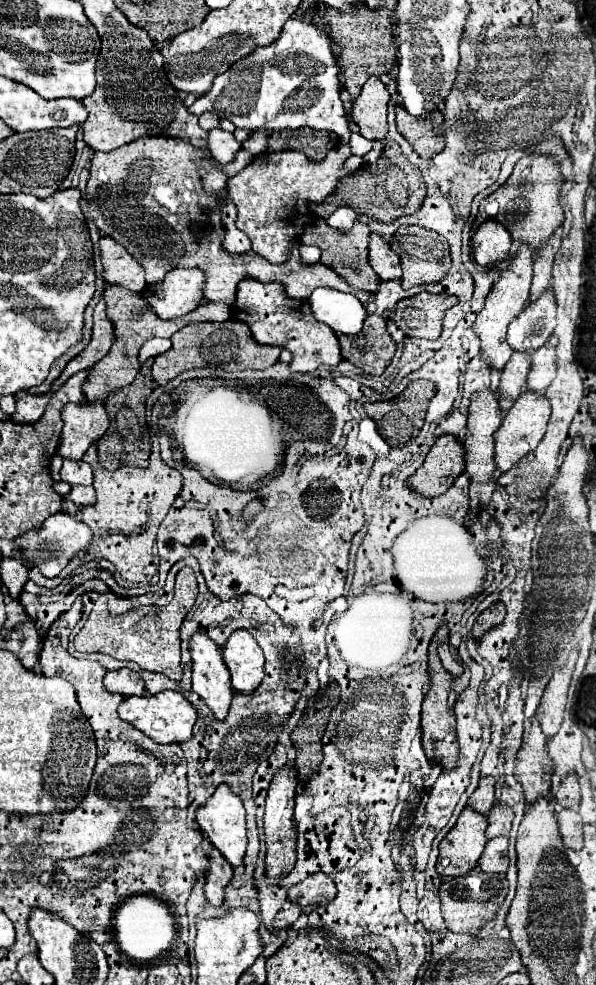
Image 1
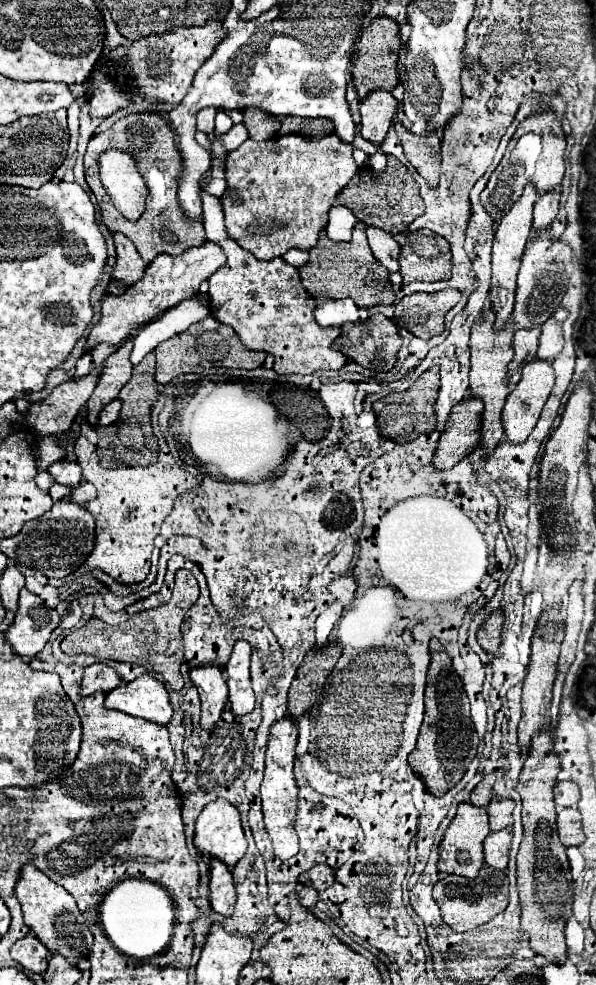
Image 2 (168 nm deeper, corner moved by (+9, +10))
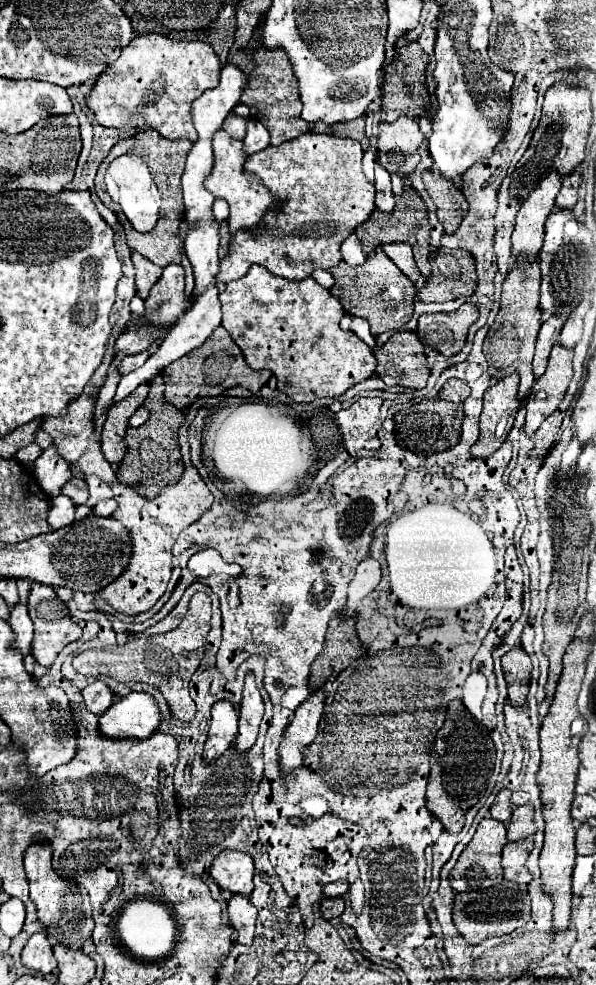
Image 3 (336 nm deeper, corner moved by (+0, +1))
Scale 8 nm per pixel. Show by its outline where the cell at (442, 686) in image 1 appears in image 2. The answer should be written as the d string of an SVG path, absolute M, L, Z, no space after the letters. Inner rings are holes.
M438 638L430 640L430 668L428 668L428 684L426 684L426 712L424 722L420 726L418 742L408 762L416 774L424 780L426 788L432 794L444 794L448 786L452 788L468 770L472 758L478 748L478 734L474 732L474 724L470 718L470 704L466 698L466 690L462 680L452 668L452 660L442 648Z

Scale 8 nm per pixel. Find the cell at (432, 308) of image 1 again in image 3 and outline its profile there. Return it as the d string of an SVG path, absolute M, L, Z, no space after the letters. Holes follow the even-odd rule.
M465 303L455 313L421 315L417 335L423 345L439 351L445 357L453 357L463 349L467 341L467 331L477 319L479 319L477 307Z

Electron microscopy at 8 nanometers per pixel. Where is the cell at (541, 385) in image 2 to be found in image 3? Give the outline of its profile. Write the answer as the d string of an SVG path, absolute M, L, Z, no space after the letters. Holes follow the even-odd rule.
M557 343L549 355L549 365L545 373L537 381L563 381L563 395L565 395L573 377L571 361L573 361L573 349L561 347L561 343Z

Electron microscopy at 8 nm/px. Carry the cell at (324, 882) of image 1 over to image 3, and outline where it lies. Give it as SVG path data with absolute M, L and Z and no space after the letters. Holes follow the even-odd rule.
M345 879L341 881L333 881L329 885L325 885L325 897L343 897L349 889L349 883Z

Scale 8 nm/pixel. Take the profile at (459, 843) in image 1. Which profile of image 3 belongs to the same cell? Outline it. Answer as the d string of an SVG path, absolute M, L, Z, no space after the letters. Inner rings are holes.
M483 819L473 835L473 839L469 841L469 845L465 847L465 851L461 853L459 861L455 863L453 871L449 873L449 883L457 893L463 891L479 891L479 889L487 889L493 887L497 883L503 881L503 867L501 867L501 851L507 843L505 837L507 829L505 823L495 821L495 819Z

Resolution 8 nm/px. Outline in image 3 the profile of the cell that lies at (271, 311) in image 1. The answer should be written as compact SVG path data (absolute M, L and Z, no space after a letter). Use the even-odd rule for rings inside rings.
M253 265L245 277L227 285L227 289L219 295L219 301L223 307L221 325L229 331L231 339L243 351L247 365L255 371L269 369L277 377L277 389L289 395L295 403L309 403L319 397L339 397L349 387L369 379L375 373L377 359L373 349L357 339L357 335L339 327L339 321L345 315L339 299L317 285L313 277L289 281L269 273L261 265Z

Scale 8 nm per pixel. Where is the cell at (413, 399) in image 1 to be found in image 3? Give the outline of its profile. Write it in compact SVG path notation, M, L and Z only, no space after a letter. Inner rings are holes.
M451 379L443 385L437 397L423 399L413 407L399 411L395 415L395 437L401 447L415 455L429 455L445 451L459 443L461 421L463 421L463 401L469 397L469 385L461 379Z

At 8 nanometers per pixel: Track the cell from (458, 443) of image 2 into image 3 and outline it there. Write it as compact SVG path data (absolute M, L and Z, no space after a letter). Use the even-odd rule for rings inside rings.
M517 373L499 379L483 399L483 413L479 421L479 441L471 447L471 457L489 457L507 439L513 427L515 415L519 411L517 403Z

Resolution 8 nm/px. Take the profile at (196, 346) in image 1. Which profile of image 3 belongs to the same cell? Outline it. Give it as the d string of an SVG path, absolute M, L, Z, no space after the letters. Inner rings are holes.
M217 327L213 331L213 335L201 347L197 347L187 357L177 359L175 363L171 363L163 371L163 379L165 379L165 385L167 385L165 399L169 403L173 403L177 409L185 411L189 405L195 403L195 399L221 395L229 387L245 387L245 389L257 393L269 381L269 377L271 377L269 371L253 371L245 363L245 357L241 353L241 349L233 343L233 339L225 331L225 327Z

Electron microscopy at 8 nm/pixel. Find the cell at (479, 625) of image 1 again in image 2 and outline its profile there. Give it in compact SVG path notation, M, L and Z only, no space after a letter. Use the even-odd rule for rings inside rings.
M494 610L490 612L490 616L484 620L484 624L480 626L478 634L476 634L476 640L478 644L490 652L490 654L498 654L498 642L500 642L500 630L502 630L502 622L504 622L504 616L502 616L502 610Z

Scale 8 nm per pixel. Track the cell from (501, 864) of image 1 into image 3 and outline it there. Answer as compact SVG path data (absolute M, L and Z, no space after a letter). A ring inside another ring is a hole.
M525 839L525 841L515 841L515 843L507 843L503 849L503 869L505 869L505 879L511 879L515 883L523 883L527 885L533 877L525 867L525 861L529 857L533 849L533 839Z

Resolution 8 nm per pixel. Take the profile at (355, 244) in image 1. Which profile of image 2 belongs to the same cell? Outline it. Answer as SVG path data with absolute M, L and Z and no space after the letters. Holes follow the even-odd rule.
M356 224L352 230L350 242L334 242L328 238L326 230L320 232L318 244L310 250L310 260L298 268L304 288L312 296L328 296L328 298L352 298L356 306L370 308L374 304L392 304L394 290L388 280L388 270L376 262L366 242L364 224Z

